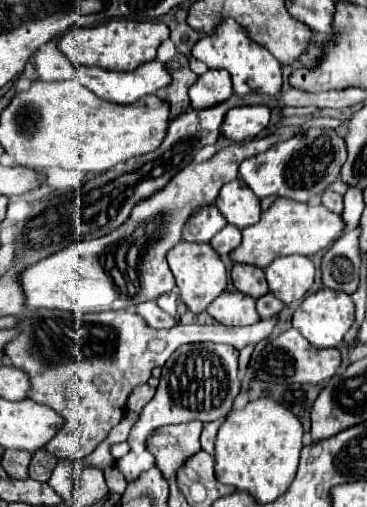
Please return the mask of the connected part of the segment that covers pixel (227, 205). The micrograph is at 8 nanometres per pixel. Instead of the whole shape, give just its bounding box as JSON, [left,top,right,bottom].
[216,179,262,229]

